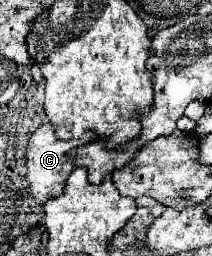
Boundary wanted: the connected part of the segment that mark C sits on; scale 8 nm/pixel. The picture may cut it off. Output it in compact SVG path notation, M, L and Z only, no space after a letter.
M44 124L40 126L28 142L28 150L26 150L26 176L28 176L28 184L30 186L40 186L40 204L44 204L48 198L62 194L64 188L64 180L66 176L74 170L74 162L70 156L70 150L78 148L78 146L86 146L90 142L96 140L94 132L86 132L82 138L78 140L60 140L56 136L56 128L52 124Z

